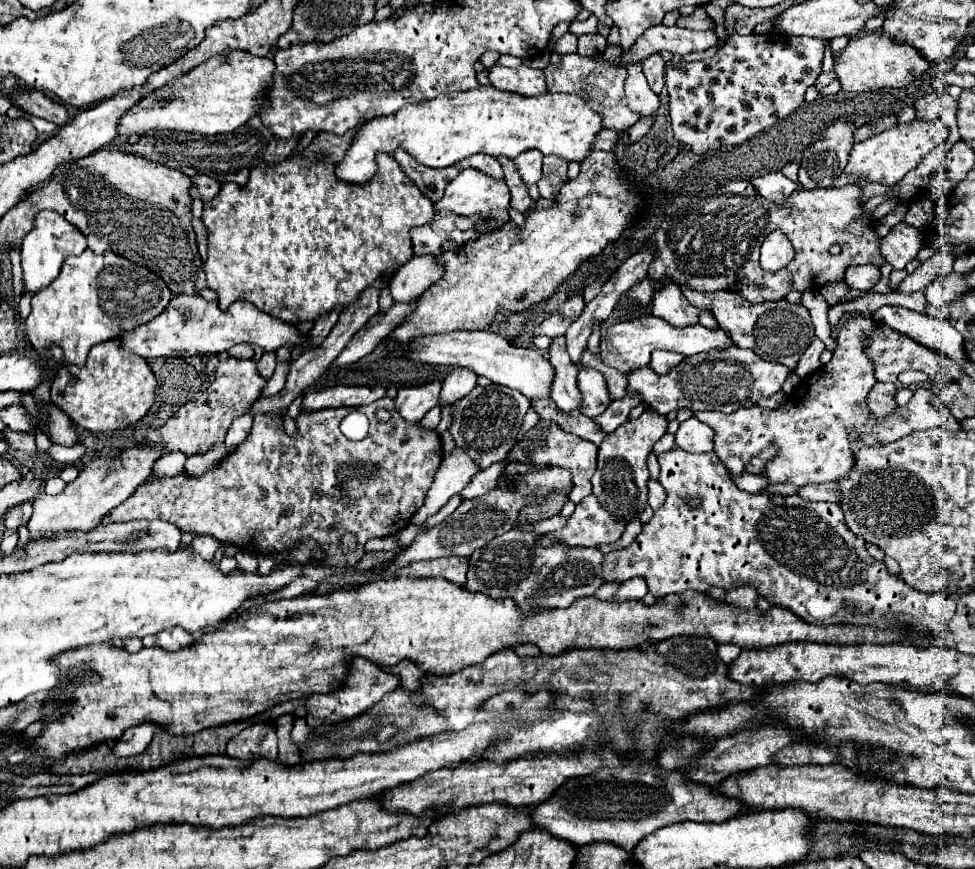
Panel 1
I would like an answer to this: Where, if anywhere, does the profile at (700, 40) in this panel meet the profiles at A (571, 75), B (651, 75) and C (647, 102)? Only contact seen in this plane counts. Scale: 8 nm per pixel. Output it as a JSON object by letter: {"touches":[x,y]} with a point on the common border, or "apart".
{"A":{"touches":[617,65]},"B":{"touches":[649,56]},"C":{"touches":[633,63]}}

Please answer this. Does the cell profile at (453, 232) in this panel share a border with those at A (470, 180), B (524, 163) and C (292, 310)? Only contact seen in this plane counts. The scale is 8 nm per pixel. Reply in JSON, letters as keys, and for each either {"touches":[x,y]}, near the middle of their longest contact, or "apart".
{"A":{"touches":[463,216]},"B":"apart","C":{"touches":[415,226]}}

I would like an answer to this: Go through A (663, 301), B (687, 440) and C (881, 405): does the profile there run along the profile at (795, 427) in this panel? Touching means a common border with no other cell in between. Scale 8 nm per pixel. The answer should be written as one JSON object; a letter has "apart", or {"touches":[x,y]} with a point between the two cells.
{"A":"apart","B":{"touches":[709,427]},"C":{"touches":[869,408]}}

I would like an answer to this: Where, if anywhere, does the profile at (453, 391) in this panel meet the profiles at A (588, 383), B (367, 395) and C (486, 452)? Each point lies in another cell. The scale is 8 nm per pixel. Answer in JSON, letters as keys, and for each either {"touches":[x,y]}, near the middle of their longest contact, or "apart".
{"A":"apart","B":"apart","C":{"touches":[463,396]}}

